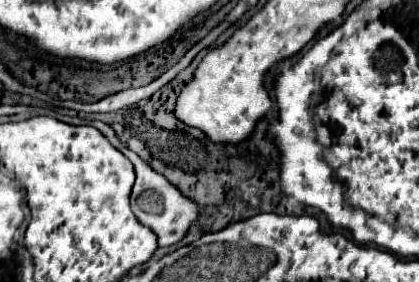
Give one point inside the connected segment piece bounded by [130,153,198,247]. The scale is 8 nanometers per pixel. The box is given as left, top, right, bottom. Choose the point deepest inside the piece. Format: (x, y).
(160, 206)

